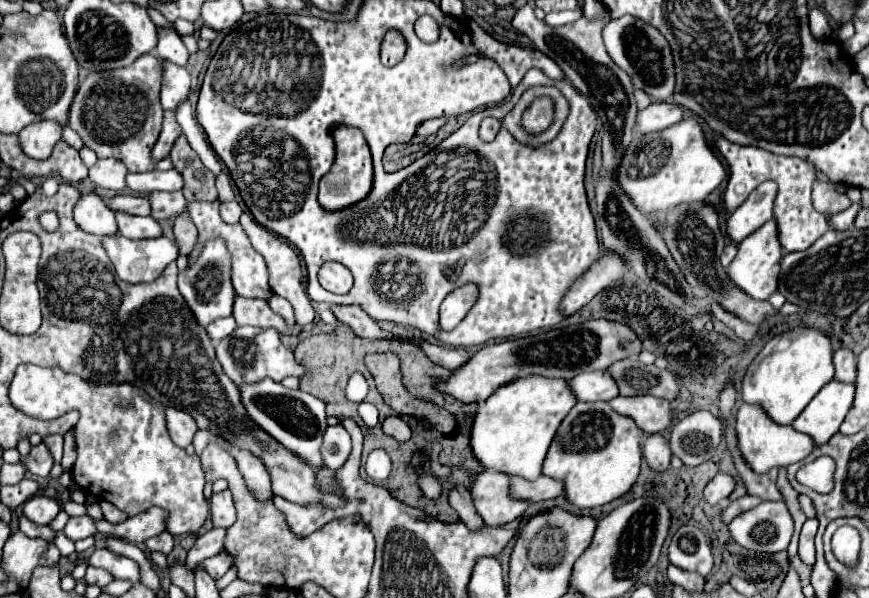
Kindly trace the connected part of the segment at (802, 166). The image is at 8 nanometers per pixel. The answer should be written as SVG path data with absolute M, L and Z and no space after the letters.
M717 137L713 141L717 151L725 157L729 165L729 183L723 193L723 205L727 211L735 211L763 181L777 183L777 197L775 197L775 221L779 229L779 241L783 253L805 251L811 247L825 231L829 231L829 221L813 207L811 189L815 181L815 167L809 161L797 157L781 157L757 147L743 147L739 143L731 143L725 137Z

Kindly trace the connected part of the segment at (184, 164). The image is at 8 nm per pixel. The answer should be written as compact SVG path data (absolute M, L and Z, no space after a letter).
M181 135L175 141L169 157L175 163L175 169L179 169L179 173L185 177L183 195L187 201L215 201L217 199L215 175L201 163L197 153L187 143L185 135Z

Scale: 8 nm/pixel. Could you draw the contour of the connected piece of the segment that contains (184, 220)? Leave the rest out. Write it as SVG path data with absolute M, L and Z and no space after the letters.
M179 215L175 219L175 225L173 225L173 231L175 231L175 239L177 239L177 245L181 249L181 255L189 255L197 243L197 227L193 225L193 221L187 217L187 215Z

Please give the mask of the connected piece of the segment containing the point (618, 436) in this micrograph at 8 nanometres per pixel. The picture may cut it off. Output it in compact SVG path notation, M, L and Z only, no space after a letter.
M577 403L561 421L547 457L543 475L563 483L565 499L577 509L593 509L625 495L641 469L641 429L629 417L613 413L607 403Z

